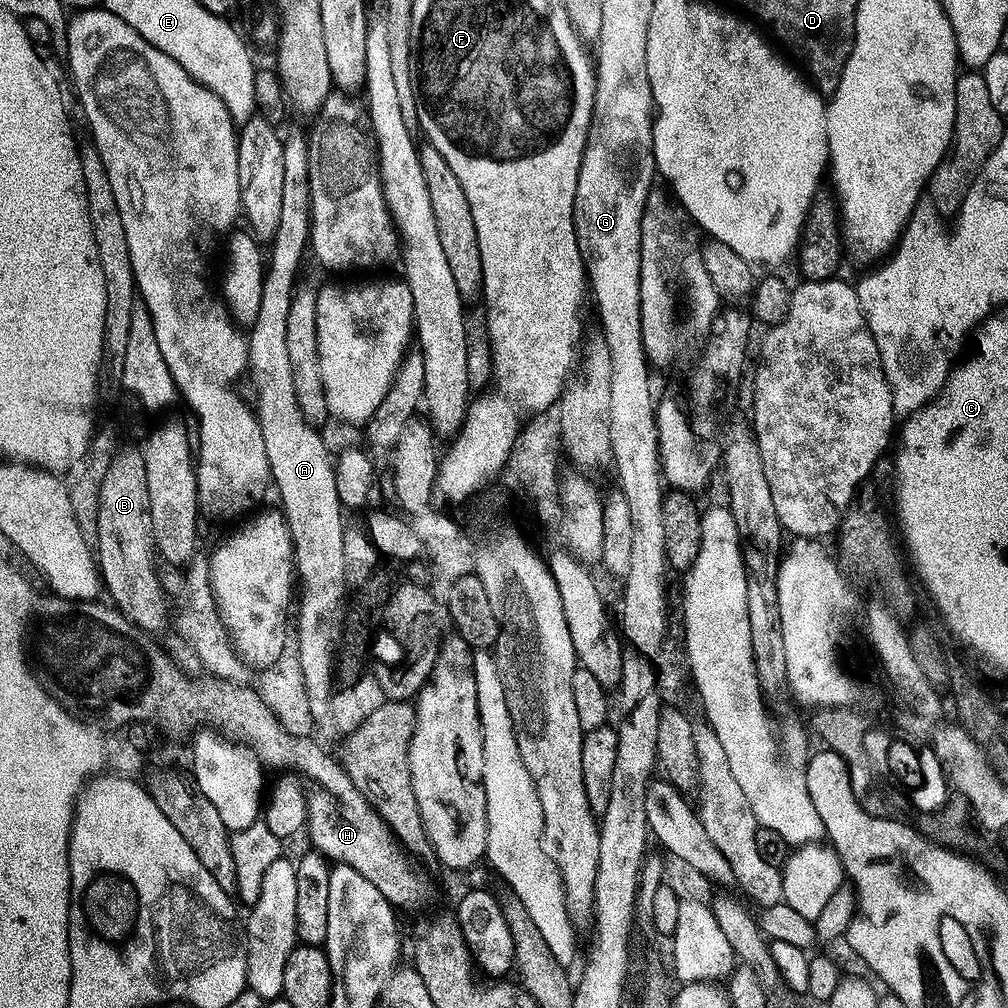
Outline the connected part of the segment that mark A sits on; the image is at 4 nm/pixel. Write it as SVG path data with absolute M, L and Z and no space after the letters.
M303 127L301 129L300 128L290 129L288 132L288 136L287 136L287 132L286 132L286 135L283 137L283 142L284 142L284 153L282 154L282 218L278 222L278 230L276 231L275 236L272 238L272 240L270 242L270 247L272 247L272 262L271 262L271 258L270 258L270 261L267 263L266 271L264 273L264 278L263 278L264 285L262 286L261 306L258 309L258 316L257 316L256 320L250 324L250 330L252 330L252 332L250 331L250 335L248 336L248 372L250 373L250 377L252 376L253 386L256 387L256 404L255 404L255 400L254 400L254 411L255 411L257 420L260 421L260 429L262 430L262 442L266 442L266 458L268 459L268 468L272 472L271 483L274 485L275 491L276 491L276 488L278 491L280 491L280 504L281 505L279 504L279 507L282 509L284 517L288 519L288 529L290 530L290 534L292 535L292 542L294 545L294 572L295 572L295 575L298 577L299 591L300 591L300 588L302 591L304 591L304 593L302 593L301 596L300 596L300 593L298 596L298 608L299 608L299 604L300 604L300 617L298 617L297 620L295 617L294 627L296 628L296 630L298 632L299 649L301 651L302 672L304 673L304 678L306 678L306 693L308 693L308 695L309 695L310 710L313 712L313 714L316 718L322 718L322 716L327 717L330 712L329 704L331 703L333 695L334 695L334 687L332 688L332 662L333 662L333 666L334 666L334 661L337 659L337 656L338 656L338 649L341 646L341 636L344 633L344 625L345 625L346 595L344 596L344 565L346 565L346 559L343 554L343 548L344 548L344 546L343 546L343 530L346 527L346 521L344 521L343 514L345 515L345 513L342 511L342 505L340 503L340 499L338 498L338 486L336 485L336 466L334 463L333 453L328 451L326 442L323 441L323 438L321 436L321 429L319 427L317 427L317 425L311 424L310 422L306 422L306 418L302 414L302 406L298 406L298 394L294 394L294 370L290 370L290 354L286 351L286 318L290 318L290 302L292 301L292 298L294 295L294 287L295 287L295 284L297 283L297 281L295 282L295 280L296 280L296 274L298 272L298 268L300 266L300 258L301 258L303 252L306 252L306 247L309 245L309 242L310 242L310 223L312 220L312 215L310 214L310 174L308 173L308 138L307 138L305 129Z

